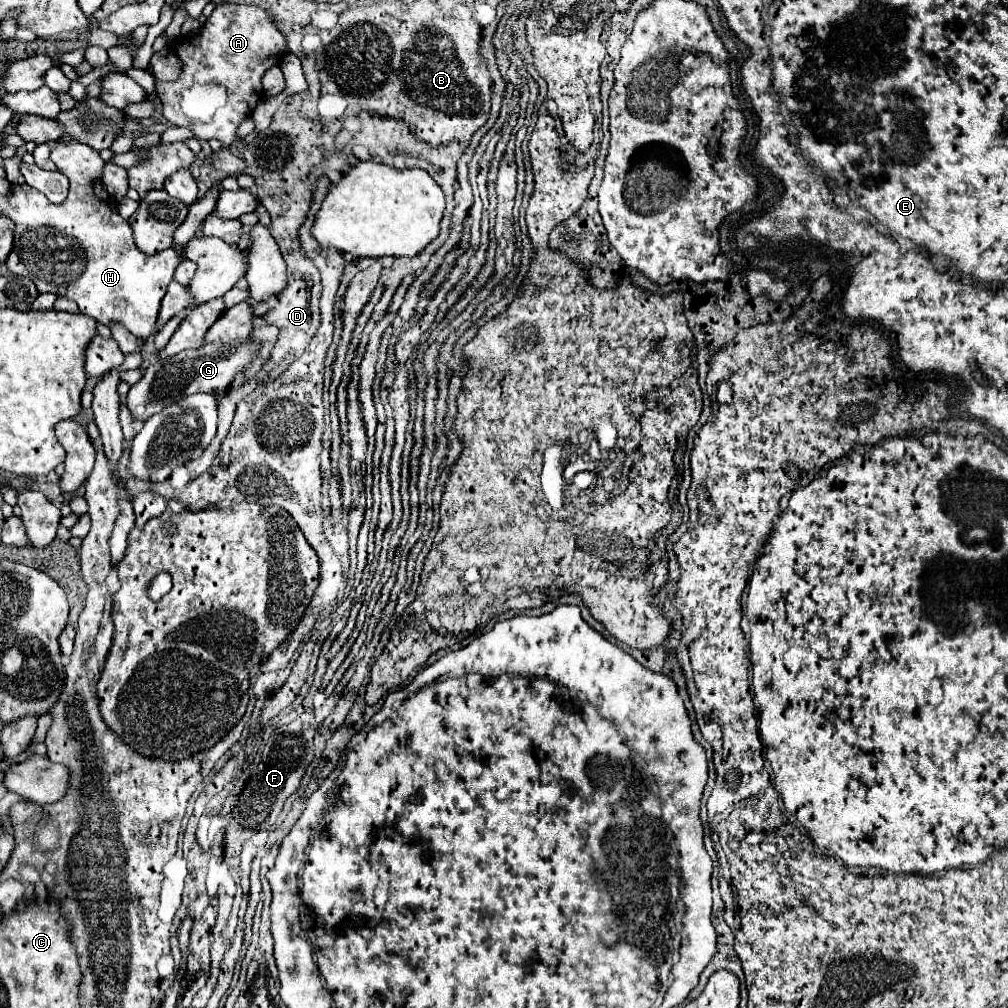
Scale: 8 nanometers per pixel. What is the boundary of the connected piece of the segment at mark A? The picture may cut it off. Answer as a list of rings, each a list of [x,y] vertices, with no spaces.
[[[220,3],[208,21],[202,25],[200,33],[194,37],[182,37],[172,45],[174,53],[182,63],[180,77],[176,81],[160,81],[156,83],[156,99],[162,105],[162,115],[170,125],[188,127],[192,129],[196,139],[220,139],[224,147],[232,147],[236,143],[236,129],[238,125],[250,117],[252,109],[256,109],[262,97],[260,79],[272,65],[280,63],[282,55],[288,53],[284,35],[272,25],[272,17],[262,9],[250,5],[234,5],[234,3]]]

